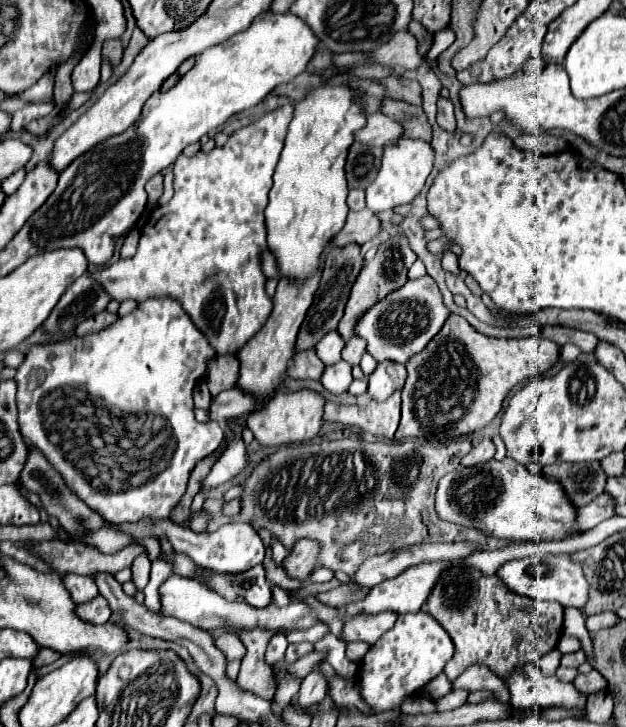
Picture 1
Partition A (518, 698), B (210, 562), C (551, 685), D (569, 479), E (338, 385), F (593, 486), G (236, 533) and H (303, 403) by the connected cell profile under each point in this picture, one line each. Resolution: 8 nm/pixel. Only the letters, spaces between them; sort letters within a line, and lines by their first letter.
A C
B G
D F
E
H

